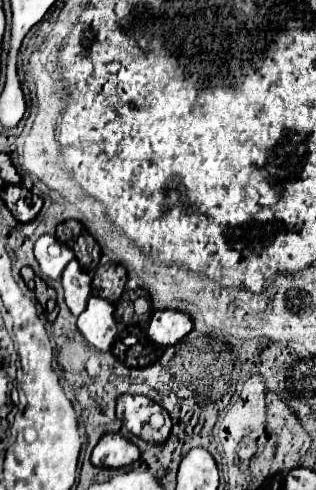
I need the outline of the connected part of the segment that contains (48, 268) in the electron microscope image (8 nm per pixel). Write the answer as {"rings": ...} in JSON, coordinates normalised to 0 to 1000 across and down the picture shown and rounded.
{"rings":[[[139,478],[114,490],[108,518],[133,555],[158,567],[190,567],[203,543],[234,527],[234,514],[158,478]]]}

